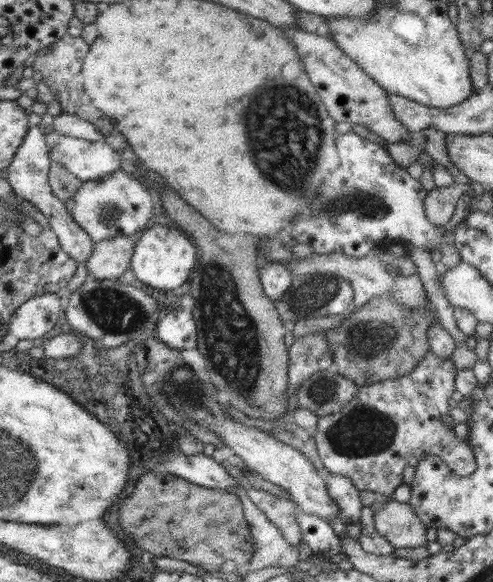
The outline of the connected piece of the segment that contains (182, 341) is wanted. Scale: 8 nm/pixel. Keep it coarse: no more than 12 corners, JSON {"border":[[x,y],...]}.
{"border":[[165,313],[156,336],[171,348],[198,348],[195,316]]}

